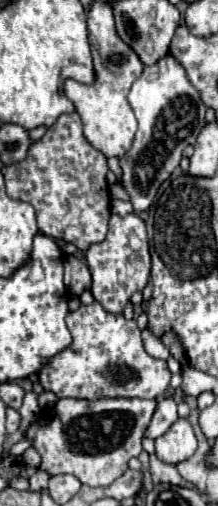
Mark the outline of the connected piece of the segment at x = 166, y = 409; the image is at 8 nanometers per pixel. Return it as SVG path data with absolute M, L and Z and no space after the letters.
M160 398L158 408L156 408L156 412L154 412L154 416L152 416L152 422L150 422L150 426L146 428L144 436L154 440L154 438L162 436L176 420L178 420L176 402L174 402L172 398Z

